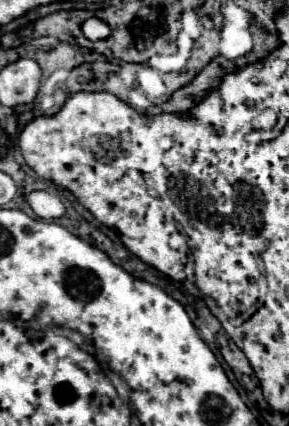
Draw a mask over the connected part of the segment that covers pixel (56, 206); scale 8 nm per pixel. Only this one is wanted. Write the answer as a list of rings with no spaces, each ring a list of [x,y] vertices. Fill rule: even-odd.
[[[36,190],[28,194],[28,204],[34,210],[38,218],[44,220],[56,220],[64,214],[64,204],[60,202],[58,196],[46,192],[46,190]]]

